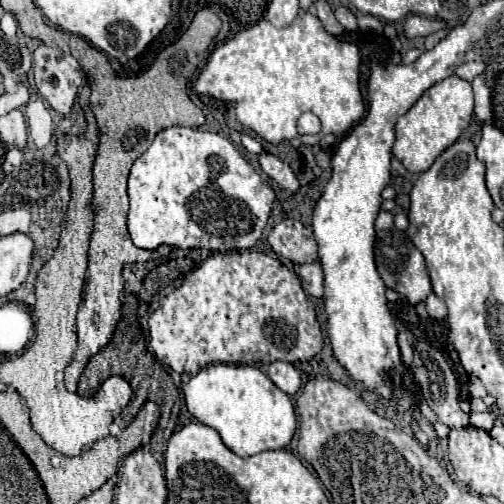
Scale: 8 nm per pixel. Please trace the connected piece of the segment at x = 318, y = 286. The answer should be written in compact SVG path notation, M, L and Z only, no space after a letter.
M319 262L303 264L299 276L301 276L303 290L309 296L313 296L313 298L321 298L323 296L323 270L321 270L321 264Z

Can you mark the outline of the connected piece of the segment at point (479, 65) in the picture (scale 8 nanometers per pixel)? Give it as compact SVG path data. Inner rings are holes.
M465 62L457 68L457 76L461 76L463 80L473 80L477 74L481 74L485 70L485 62Z

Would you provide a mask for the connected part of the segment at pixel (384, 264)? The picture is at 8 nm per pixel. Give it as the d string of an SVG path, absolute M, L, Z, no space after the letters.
M389 228L389 230L377 232L375 264L377 264L377 272L381 274L385 286L399 292L401 296L405 296L405 300L409 304L415 306L419 302L425 302L427 296L431 294L431 282L429 282L429 274L427 274L427 268L425 268L423 254L413 246L411 238L403 230Z

